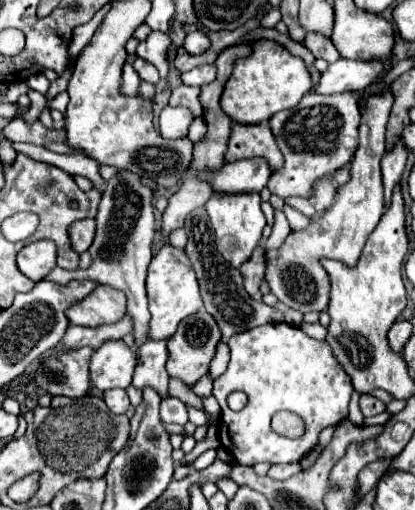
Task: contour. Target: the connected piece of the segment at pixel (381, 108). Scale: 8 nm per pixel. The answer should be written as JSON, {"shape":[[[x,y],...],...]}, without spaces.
{"shape":[[[384,86],[380,92],[358,94],[358,104],[360,104],[360,114],[362,114],[360,128],[358,128],[360,144],[358,144],[358,150],[356,150],[352,162],[350,162],[350,180],[336,188],[336,202],[322,216],[312,218],[308,228],[292,230],[280,248],[266,252],[266,276],[264,276],[264,280],[268,282],[270,292],[282,304],[286,304],[294,310],[300,310],[304,314],[312,312],[312,310],[322,312],[328,306],[330,280],[328,280],[328,274],[324,272],[324,268],[320,266],[320,258],[336,258],[336,260],[342,260],[350,266],[356,264],[356,260],[362,252],[362,246],[366,244],[366,238],[370,236],[370,232],[376,228],[380,216],[384,214],[384,186],[382,186],[382,174],[380,174],[380,158],[386,150],[386,128],[392,102],[394,102],[394,96],[392,96],[388,86]]]}

